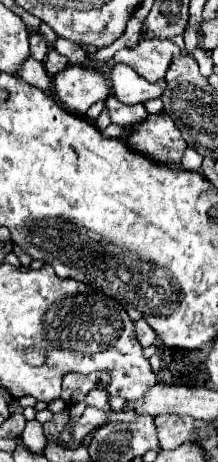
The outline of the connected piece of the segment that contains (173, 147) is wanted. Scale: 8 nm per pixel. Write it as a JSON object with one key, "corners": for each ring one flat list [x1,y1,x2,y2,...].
{"corners":[[150,115,144,123,132,125,134,133,126,137,128,145,150,159,166,165,178,165,186,141,182,139,178,127,168,115]]}

